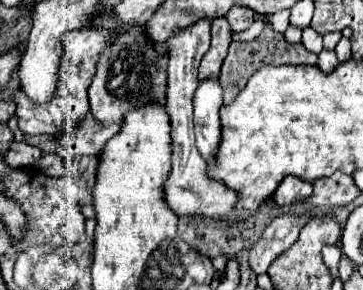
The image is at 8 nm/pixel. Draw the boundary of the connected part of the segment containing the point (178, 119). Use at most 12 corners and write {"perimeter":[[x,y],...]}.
{"perimeter":[[213,19],[167,39],[171,173],[177,215],[223,217],[239,193],[207,175],[195,147],[193,93]]}

